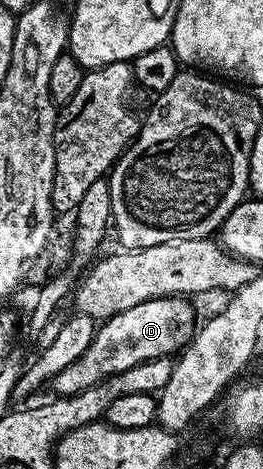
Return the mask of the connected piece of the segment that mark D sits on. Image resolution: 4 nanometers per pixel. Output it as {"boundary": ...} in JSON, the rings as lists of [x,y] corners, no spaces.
{"boundary":[[[183,295],[149,299],[145,303],[137,303],[137,307],[129,307],[129,311],[121,311],[108,317],[96,328],[88,350],[54,378],[53,387],[56,389],[54,392],[61,397],[71,397],[74,393],[93,388],[108,377],[114,377],[116,373],[124,373],[146,361],[152,361],[157,357],[168,357],[182,350],[190,344],[197,330],[195,309],[187,301],[190,300]]]}

